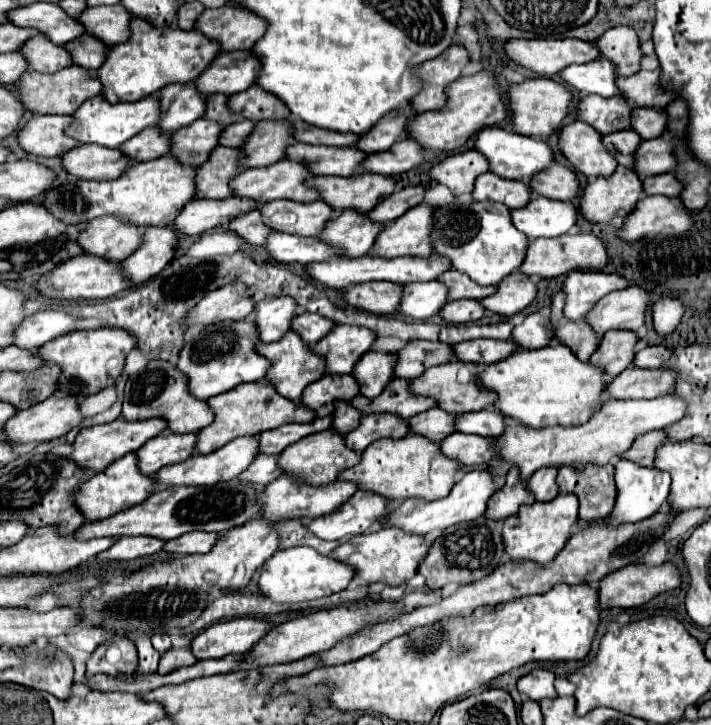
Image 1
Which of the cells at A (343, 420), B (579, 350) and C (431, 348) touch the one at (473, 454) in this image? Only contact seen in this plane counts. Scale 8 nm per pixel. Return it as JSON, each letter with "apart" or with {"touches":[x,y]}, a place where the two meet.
{"A":"apart","B":"apart","C":"apart"}

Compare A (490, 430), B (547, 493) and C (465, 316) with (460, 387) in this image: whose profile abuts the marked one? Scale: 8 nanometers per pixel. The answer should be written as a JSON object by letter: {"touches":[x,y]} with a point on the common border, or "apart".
{"A":{"touches":[473,411]},"B":"apart","C":"apart"}

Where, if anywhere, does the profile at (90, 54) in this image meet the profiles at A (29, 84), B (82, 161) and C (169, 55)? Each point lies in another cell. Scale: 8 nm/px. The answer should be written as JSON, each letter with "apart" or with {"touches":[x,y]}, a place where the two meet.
{"A":{"touches":[83,67]},"B":"apart","C":{"touches":[103,61]}}

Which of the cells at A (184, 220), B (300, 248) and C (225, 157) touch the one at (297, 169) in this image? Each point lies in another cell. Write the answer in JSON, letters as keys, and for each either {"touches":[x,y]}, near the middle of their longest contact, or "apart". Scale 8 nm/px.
{"A":{"touches":[247,197]},"B":"apart","C":{"touches":[231,180]}}

